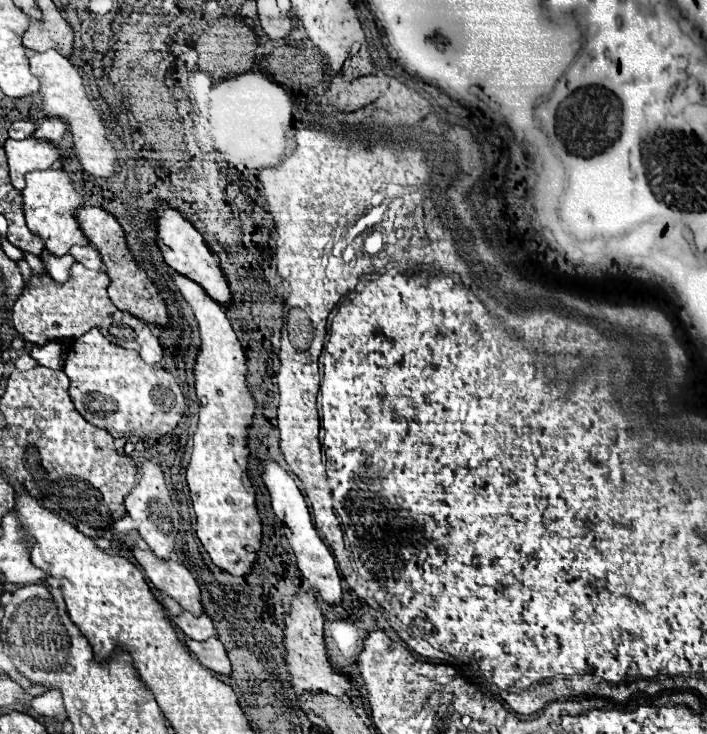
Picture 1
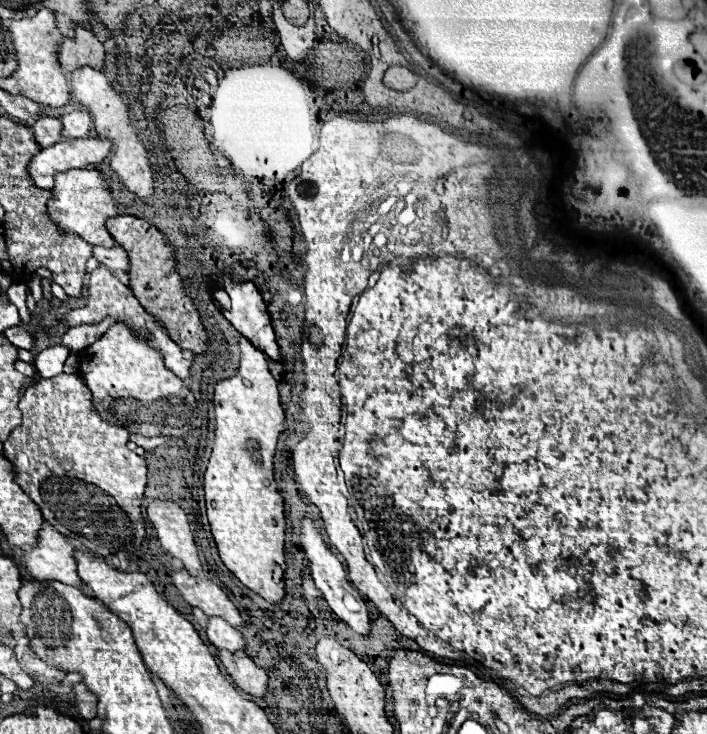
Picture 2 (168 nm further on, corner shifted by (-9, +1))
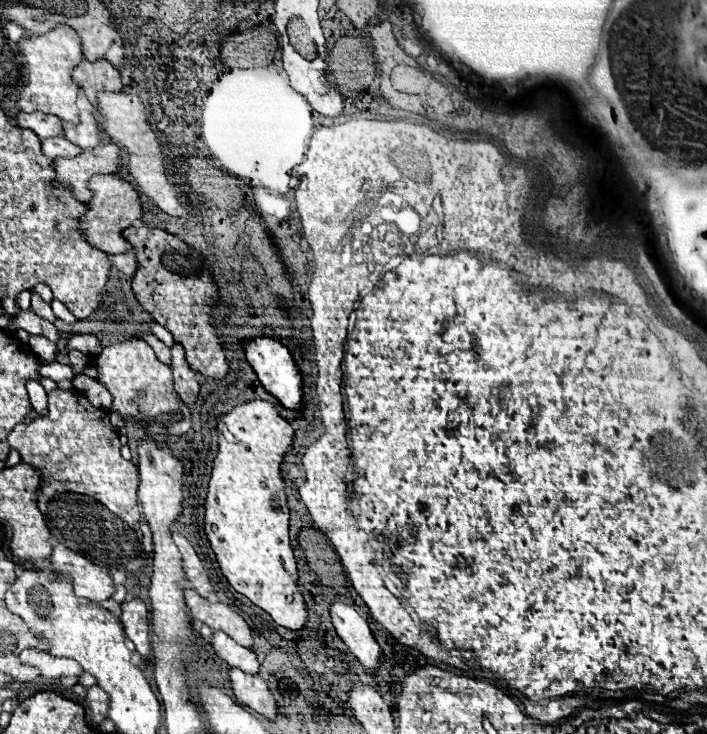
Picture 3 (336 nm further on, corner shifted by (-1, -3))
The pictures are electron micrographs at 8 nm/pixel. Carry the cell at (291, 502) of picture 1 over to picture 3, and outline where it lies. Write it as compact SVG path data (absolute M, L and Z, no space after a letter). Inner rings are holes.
M330 595L330 617L338 637L372 673L380 661L380 647L370 631L368 621L362 619L352 605L344 603L340 595Z

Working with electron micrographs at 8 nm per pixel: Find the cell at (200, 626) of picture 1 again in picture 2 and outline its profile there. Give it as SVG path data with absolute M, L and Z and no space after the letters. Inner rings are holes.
M210 617L208 627L206 627L206 635L208 635L210 643L216 645L218 649L228 649L230 653L246 649L246 639L240 635L240 631L230 627L220 617Z

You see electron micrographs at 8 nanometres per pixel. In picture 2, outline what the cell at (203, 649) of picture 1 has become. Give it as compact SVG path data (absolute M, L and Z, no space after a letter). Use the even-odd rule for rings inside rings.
M220 651L220 661L224 663L226 671L234 679L234 683L252 697L264 697L268 689L268 675L262 667L258 667L244 651L230 653L230 651Z

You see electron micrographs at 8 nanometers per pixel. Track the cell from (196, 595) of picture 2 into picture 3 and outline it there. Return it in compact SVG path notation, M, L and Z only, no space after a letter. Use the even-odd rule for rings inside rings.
M184 589L184 599L196 621L206 623L210 629L224 631L226 635L230 635L236 643L244 647L252 647L252 635L250 635L248 623L236 611L232 611L226 603L210 601L198 595L194 589Z

